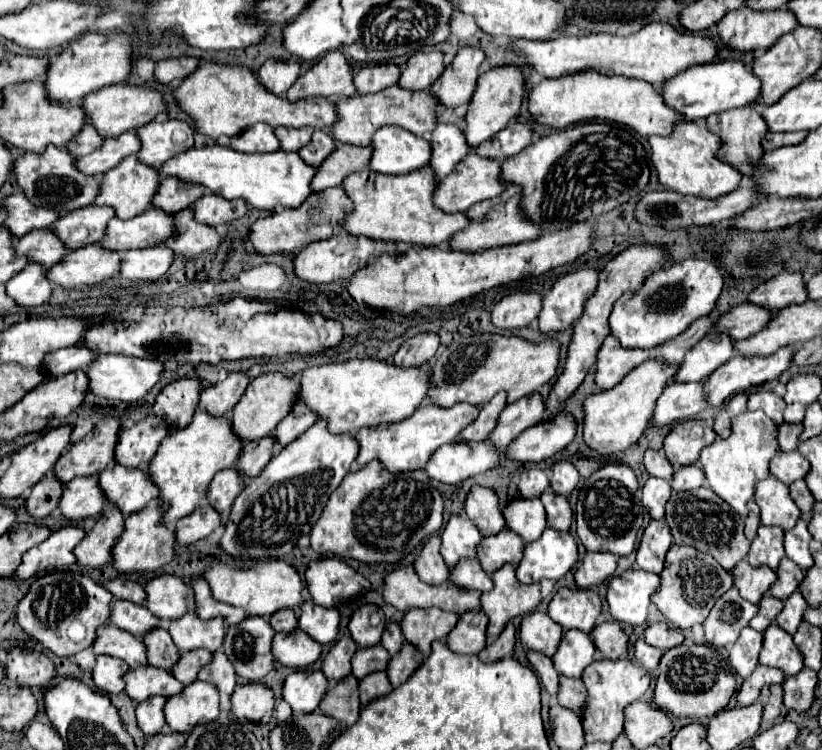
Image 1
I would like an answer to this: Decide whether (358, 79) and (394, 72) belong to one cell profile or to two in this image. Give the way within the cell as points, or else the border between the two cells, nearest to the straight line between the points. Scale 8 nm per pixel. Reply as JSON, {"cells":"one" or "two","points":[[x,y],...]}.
{"cells":"one","points":[[366,87]]}

